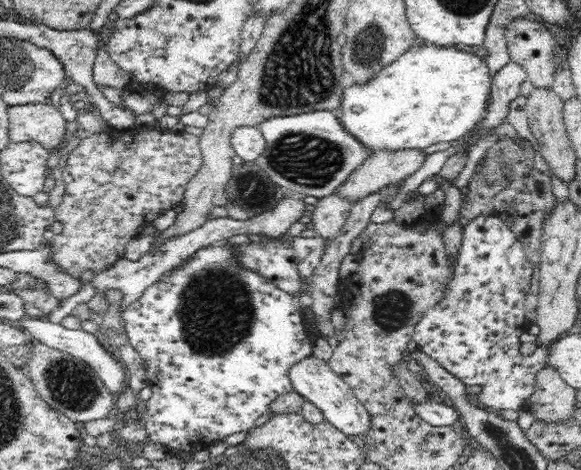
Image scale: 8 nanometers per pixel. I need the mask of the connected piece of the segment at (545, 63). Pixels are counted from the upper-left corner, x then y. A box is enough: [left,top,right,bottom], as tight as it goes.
[505,16,556,89]

